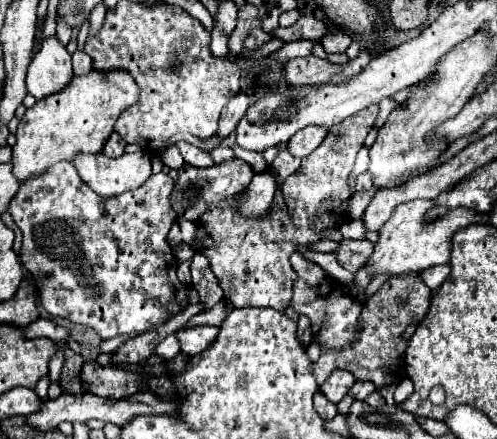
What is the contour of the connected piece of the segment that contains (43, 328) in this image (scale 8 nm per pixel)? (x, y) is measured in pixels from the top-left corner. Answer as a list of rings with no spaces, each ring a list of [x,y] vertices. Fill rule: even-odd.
[[[37,319],[29,327],[23,327],[23,337],[33,339],[33,337],[47,337],[51,341],[67,341],[67,329],[57,325],[55,321],[49,319]]]

